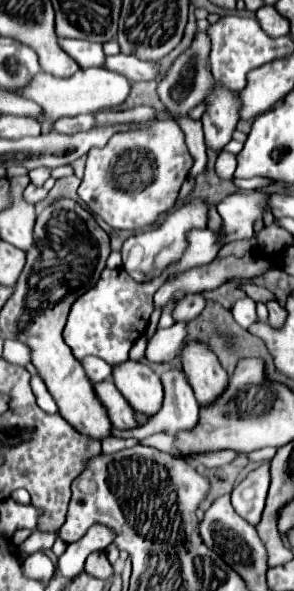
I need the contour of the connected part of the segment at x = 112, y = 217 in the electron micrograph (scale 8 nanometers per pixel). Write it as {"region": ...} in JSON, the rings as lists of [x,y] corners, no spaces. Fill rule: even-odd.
{"region":[[[175,120],[155,122],[151,128],[117,132],[103,148],[89,150],[79,198],[109,226],[141,230],[175,204],[191,166],[193,158]]]}

